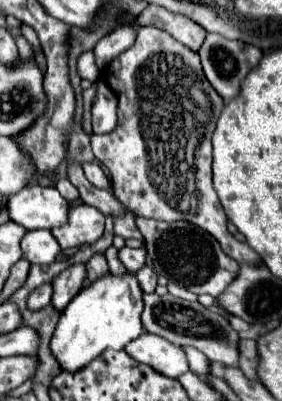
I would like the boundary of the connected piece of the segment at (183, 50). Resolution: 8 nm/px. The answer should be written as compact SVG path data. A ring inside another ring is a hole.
M144 26L138 30L136 42L120 56L116 56L110 66L103 70L103 79L116 92L118 106L118 128L108 134L92 134L94 156L110 170L112 190L116 198L132 210L136 216L156 218L156 220L188 220L202 230L210 232L222 246L222 250L242 264L262 266L260 256L248 246L238 242L228 232L228 218L224 208L212 188L212 132L216 120L222 112L224 100L210 82L204 78L200 56L188 46L174 40L168 32L154 26Z

